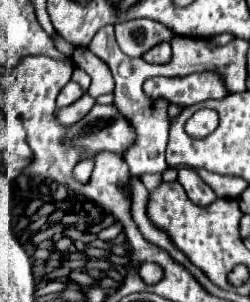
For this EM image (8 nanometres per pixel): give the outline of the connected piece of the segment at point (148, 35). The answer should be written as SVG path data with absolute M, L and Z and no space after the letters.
M148 18L116 24L118 46L126 56L132 56L132 58L140 58L156 44L170 42L172 38L174 34L166 26Z

